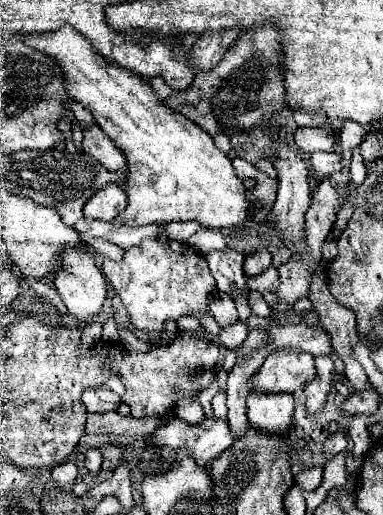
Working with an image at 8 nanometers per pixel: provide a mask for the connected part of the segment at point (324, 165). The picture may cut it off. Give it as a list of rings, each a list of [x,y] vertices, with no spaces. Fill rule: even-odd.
[[[315,152],[311,156],[311,176],[315,180],[323,180],[341,168],[341,154],[337,152]]]

